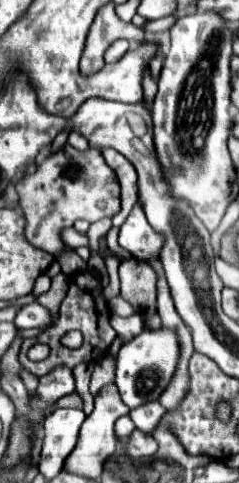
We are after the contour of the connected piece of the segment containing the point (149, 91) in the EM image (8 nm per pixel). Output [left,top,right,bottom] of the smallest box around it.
[142,66,156,108]

